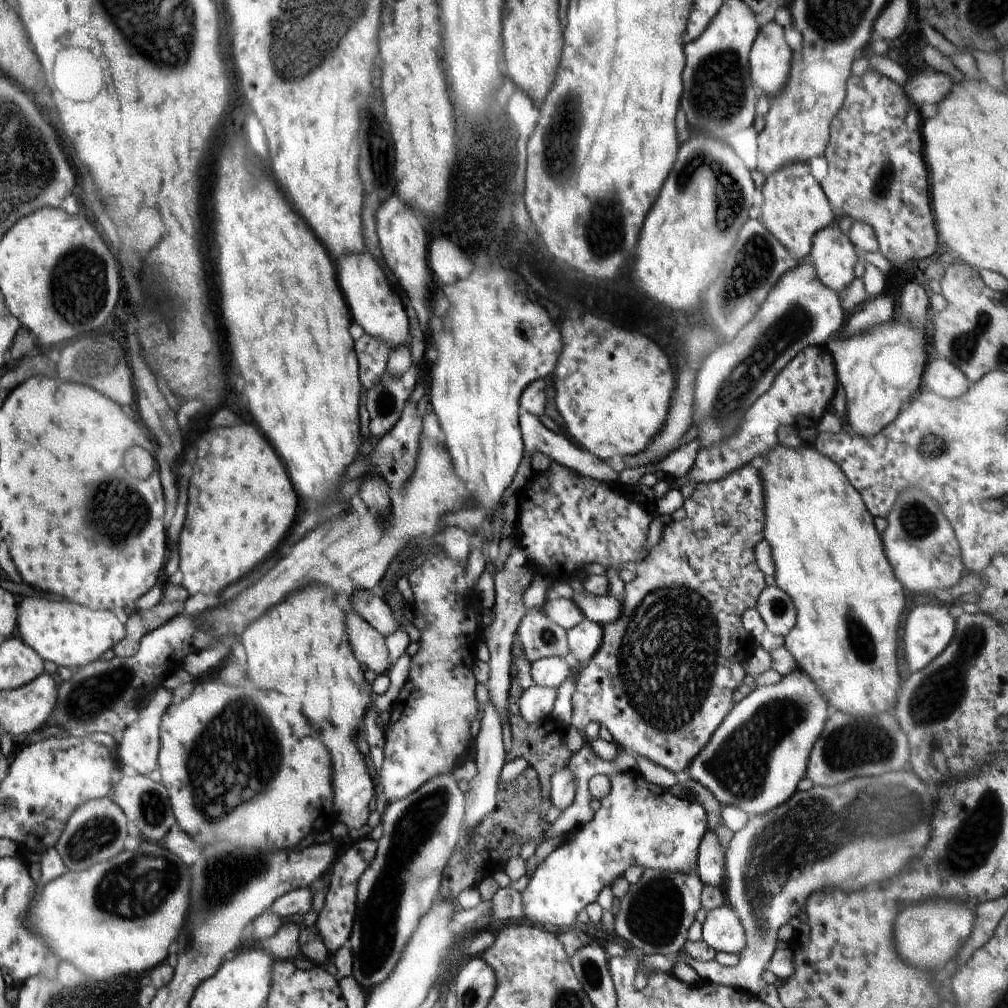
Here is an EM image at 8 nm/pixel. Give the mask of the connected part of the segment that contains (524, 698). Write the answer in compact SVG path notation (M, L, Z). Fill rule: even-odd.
M531 685L520 698L520 714L525 723L536 726L544 717L551 714L556 700L557 689Z

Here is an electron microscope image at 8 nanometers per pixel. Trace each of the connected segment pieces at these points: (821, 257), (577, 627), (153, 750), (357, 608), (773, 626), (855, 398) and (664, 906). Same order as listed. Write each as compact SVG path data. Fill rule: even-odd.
M825 226L815 234L814 243L809 253L810 260L813 262L823 285L833 288L841 298L842 290L851 283L852 279L856 278L854 265L860 259L856 255L855 246L850 242L846 230L840 226Z
M586 617L567 630L570 652L580 662L589 662L600 648L601 640L602 626Z
M166 687L157 688L146 708L122 733L118 751L119 762L131 766L137 773L148 776L157 768L160 748L159 728L163 712L170 706L172 691Z
M358 590L350 596L350 604L358 616L375 628L384 638L394 634L400 626L392 616L392 610L378 594L372 594L368 590Z
M765 586L757 596L754 608L759 612L768 631L786 636L796 624L794 601L778 586Z
M897 314L895 319L886 324L876 328L872 334L850 338L848 342L830 340L827 343L836 360L838 380L846 390L846 422L860 436L874 437L896 420L902 408L900 404L918 392L927 365L928 352L922 333L916 327L911 328Z
M644 869L638 882L631 884L620 899L618 914L614 918L614 931L622 940L644 955L664 955L675 961L688 941L688 928L701 907L703 880L696 869L670 872Z

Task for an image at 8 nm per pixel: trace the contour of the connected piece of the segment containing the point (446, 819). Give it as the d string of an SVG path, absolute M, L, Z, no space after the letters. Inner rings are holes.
M455 770L430 777L411 795L388 803L383 818L383 834L377 841L378 848L374 860L362 873L358 881L356 914L348 944L352 951L352 970L356 982L372 993L389 979L408 946L411 936L417 932L420 919L432 909L441 887L441 880L447 870L447 862L459 844L458 837L465 817L465 794L458 787Z

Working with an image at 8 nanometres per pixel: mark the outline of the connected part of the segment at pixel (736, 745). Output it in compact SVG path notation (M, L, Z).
M796 666L776 684L758 684L730 709L709 743L691 760L689 774L692 780L705 786L720 804L737 806L748 816L772 812L784 804L797 791L798 782L806 778L810 751L832 712L834 708L829 706L826 695L806 671Z

